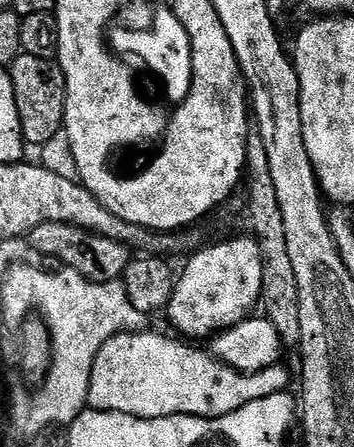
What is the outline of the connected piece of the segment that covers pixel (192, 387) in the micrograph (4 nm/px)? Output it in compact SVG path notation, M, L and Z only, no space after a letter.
M117 332L101 347L93 363L91 382L87 388L87 405L92 409L109 409L113 413L128 413L134 417L224 417L245 407L245 403L284 392L291 381L290 375L282 369L282 364L269 366L256 373L243 373L210 352L202 353L191 346L194 344L178 340L162 337L159 333Z

